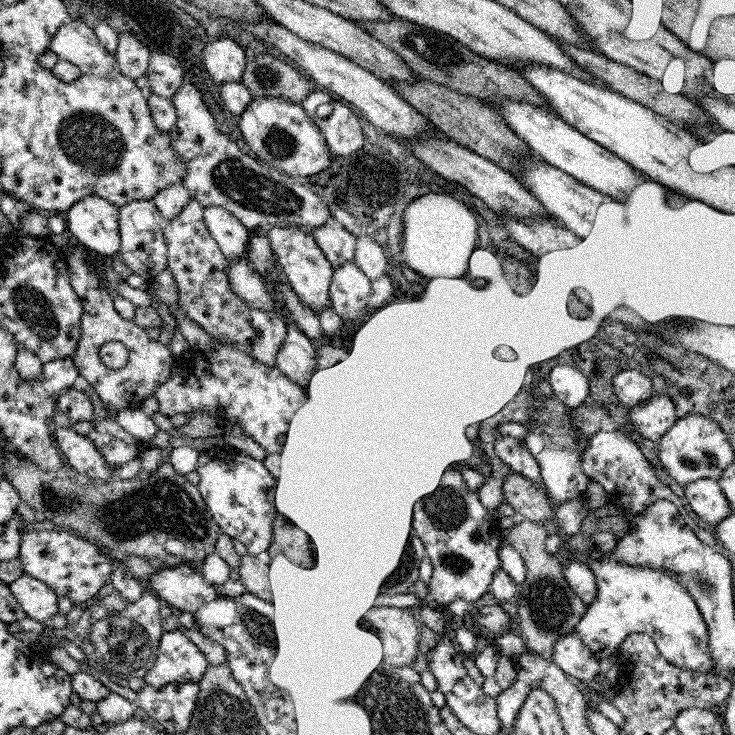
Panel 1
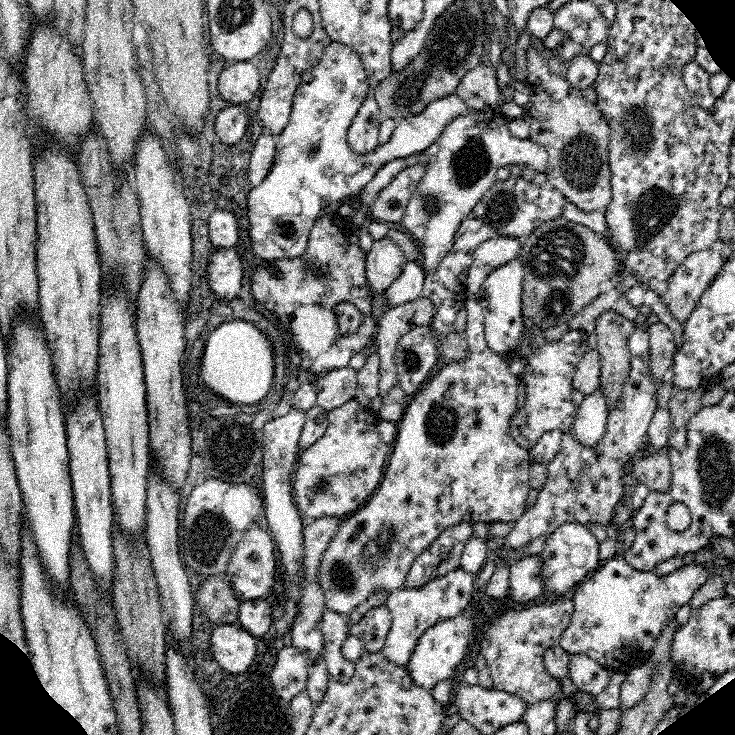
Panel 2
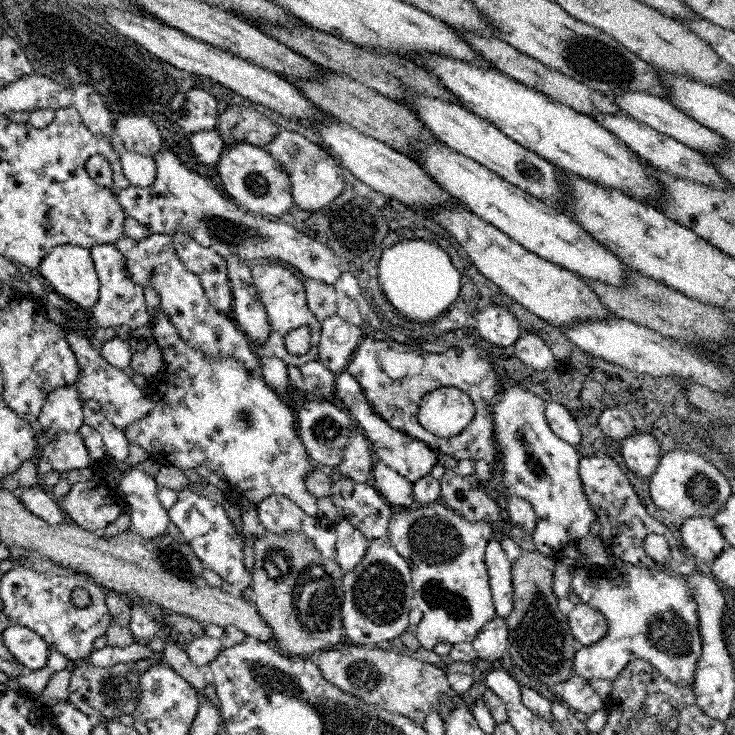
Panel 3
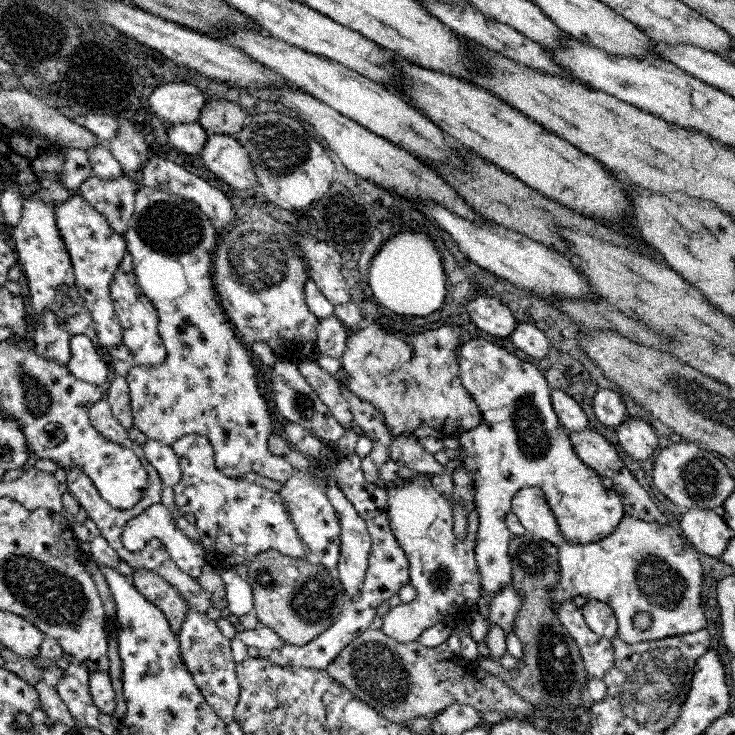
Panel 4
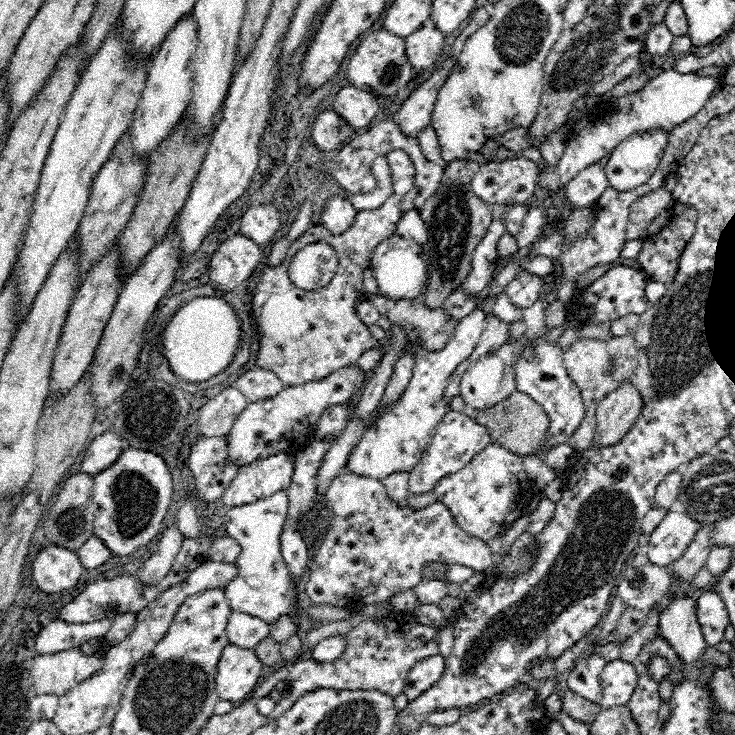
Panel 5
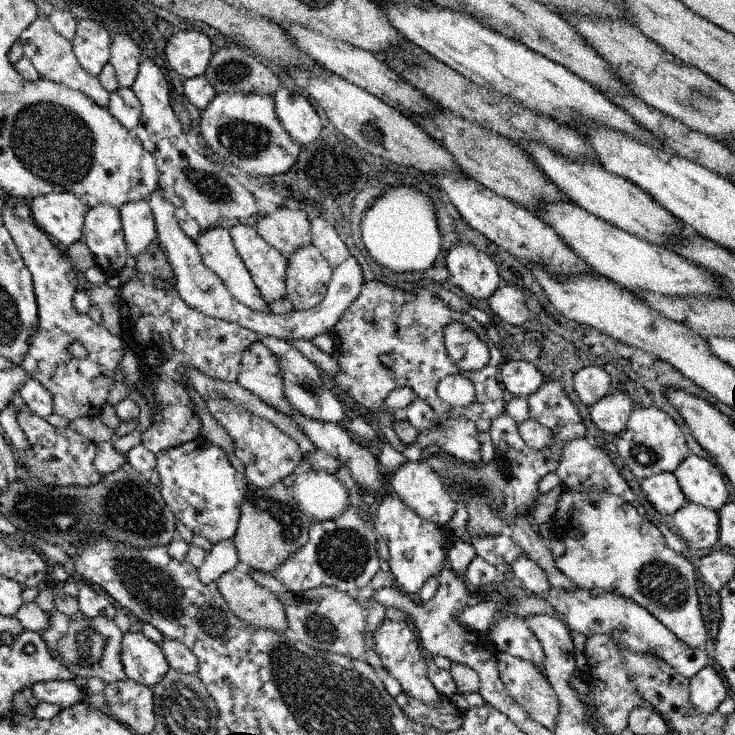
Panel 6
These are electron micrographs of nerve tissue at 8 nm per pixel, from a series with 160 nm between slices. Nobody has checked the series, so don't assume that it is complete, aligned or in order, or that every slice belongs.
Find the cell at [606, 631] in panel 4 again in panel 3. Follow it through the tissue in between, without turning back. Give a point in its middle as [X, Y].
[587, 625]

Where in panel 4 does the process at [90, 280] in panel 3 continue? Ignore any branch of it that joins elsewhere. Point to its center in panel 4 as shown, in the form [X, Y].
[58, 310]

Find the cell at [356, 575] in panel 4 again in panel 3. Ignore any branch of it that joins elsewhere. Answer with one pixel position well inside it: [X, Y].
[351, 547]

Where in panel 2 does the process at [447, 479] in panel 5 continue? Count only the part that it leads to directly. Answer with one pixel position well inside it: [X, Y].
[549, 369]

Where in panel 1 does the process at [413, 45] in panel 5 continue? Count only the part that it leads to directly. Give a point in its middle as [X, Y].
[705, 497]

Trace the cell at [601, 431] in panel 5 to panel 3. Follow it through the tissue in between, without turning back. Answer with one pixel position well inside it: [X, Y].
[164, 572]

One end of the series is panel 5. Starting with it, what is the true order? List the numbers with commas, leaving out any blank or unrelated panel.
5, 6, 1, 3, 2, 4

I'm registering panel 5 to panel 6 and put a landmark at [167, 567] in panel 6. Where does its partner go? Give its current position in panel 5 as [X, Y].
[575, 523]

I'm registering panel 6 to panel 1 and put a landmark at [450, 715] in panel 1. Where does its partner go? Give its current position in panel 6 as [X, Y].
[411, 715]

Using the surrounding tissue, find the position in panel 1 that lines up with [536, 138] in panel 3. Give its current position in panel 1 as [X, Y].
[561, 106]

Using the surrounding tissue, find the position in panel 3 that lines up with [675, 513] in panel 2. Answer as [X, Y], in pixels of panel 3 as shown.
[37, 553]

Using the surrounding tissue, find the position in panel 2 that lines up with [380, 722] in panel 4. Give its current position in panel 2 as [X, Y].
[625, 119]

